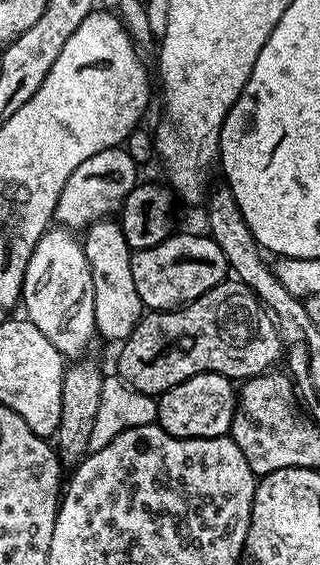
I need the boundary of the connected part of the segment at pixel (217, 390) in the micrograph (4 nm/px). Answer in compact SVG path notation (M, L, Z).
M205 372L197 376L189 376L189 380L181 380L164 394L158 395L159 417L157 424L169 436L174 438L221 438L230 435L235 403L237 401L237 386L232 379Z

